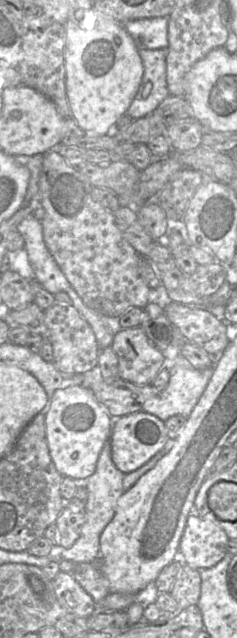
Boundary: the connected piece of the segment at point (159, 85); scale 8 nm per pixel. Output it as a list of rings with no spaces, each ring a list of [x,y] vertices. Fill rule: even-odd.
[[[138,48],[144,67],[138,91],[126,114],[133,120],[150,115],[169,95],[166,83],[167,49]]]

